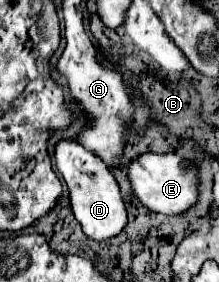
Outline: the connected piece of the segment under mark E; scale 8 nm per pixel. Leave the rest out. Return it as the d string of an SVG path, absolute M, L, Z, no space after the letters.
M142 153L136 159L132 159L126 169L134 197L150 211L158 211L164 215L178 215L188 211L198 199L198 189L196 189L198 177L194 169L188 165L186 159L174 153L166 153L166 155Z

